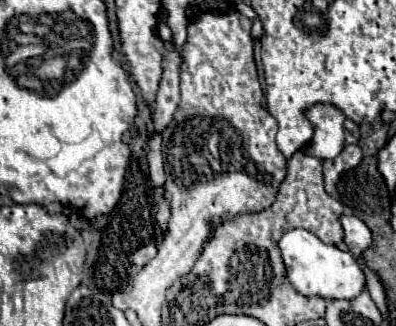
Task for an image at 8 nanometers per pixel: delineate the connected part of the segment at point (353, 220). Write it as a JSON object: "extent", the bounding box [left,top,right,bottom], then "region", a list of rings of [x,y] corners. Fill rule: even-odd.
{"extent":[340,215,372,257],"region":[[[344,215],[340,219],[342,227],[344,227],[344,243],[348,245],[348,249],[352,251],[354,257],[360,257],[370,245],[372,245],[372,233],[366,227],[366,223],[354,215]]]}

